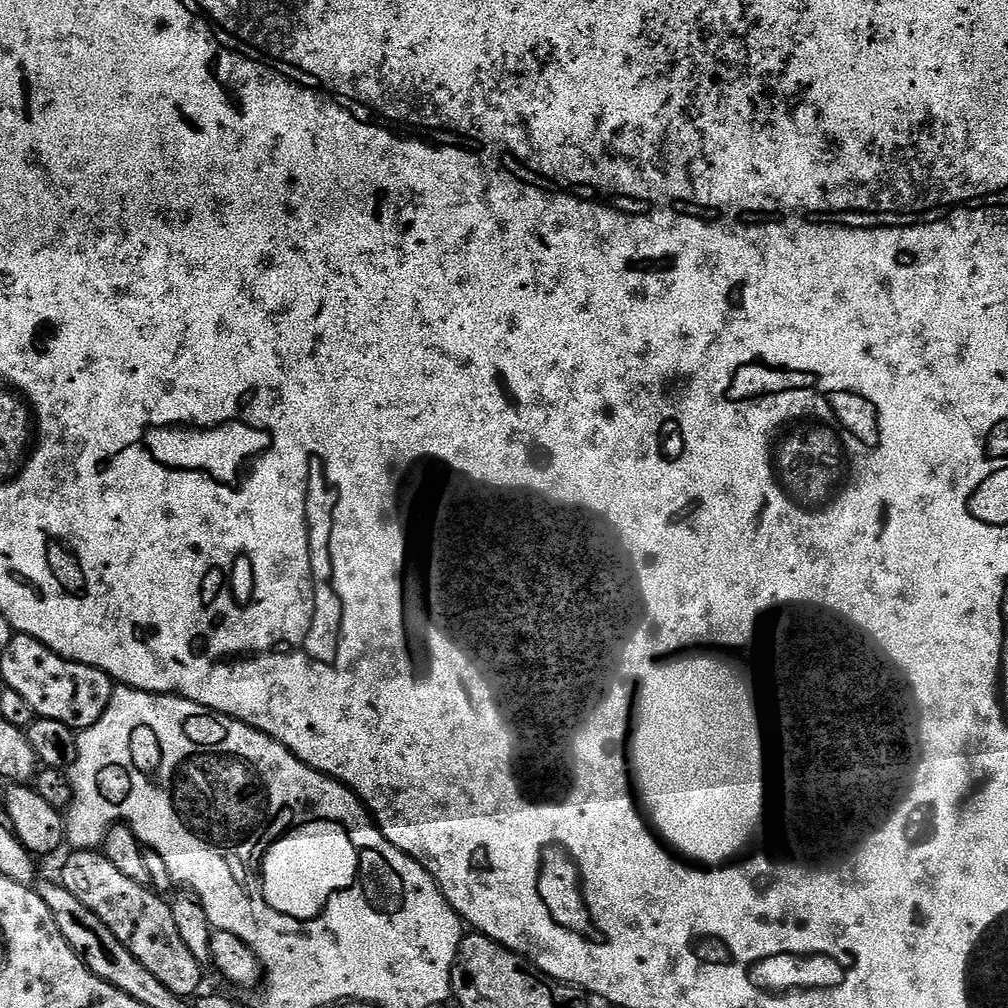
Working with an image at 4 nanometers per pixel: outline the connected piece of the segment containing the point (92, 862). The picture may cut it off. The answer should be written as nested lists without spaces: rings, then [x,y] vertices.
[[[76,850],[71,854],[73,856],[65,862],[58,876],[59,883],[70,890],[86,910],[94,910],[94,914],[110,926],[114,938],[118,938],[118,942],[122,942],[122,946],[126,946],[126,950],[130,950],[130,954],[134,954],[134,958],[142,962],[142,966],[146,966],[146,970],[150,970],[166,990],[174,990],[174,994],[185,998],[195,997],[201,991],[202,965],[178,935],[171,903],[155,896],[151,887],[125,878],[114,862],[107,860],[103,851]]]

